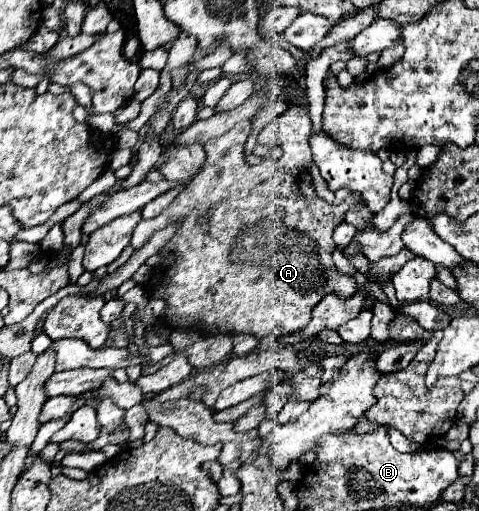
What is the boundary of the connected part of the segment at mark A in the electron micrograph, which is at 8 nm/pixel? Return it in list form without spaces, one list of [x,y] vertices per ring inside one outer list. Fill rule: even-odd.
[[[291,105],[289,109],[289,121],[285,121],[285,115],[283,119],[279,119],[283,123],[283,137],[281,137],[281,149],[283,149],[283,155],[279,159],[269,159],[265,163],[259,163],[259,165],[247,165],[245,163],[245,155],[243,155],[243,145],[245,145],[245,133],[239,133],[237,129],[245,129],[245,123],[237,123],[229,133],[217,137],[217,139],[211,139],[207,141],[203,147],[207,151],[207,163],[205,163],[205,169],[191,181],[187,183],[187,187],[183,189],[183,193],[179,193],[179,197],[175,197],[175,201],[155,219],[149,219],[149,221],[141,221],[135,231],[133,231],[133,239],[131,239],[131,247],[133,249],[139,249],[143,247],[151,237],[153,233],[165,229],[167,225],[171,225],[173,221],[179,223],[175,235],[163,245],[163,251],[159,251],[161,255],[161,263],[151,271],[151,283],[147,285],[149,293],[157,293],[165,303],[165,323],[173,329],[197,329],[197,331],[209,331],[209,333],[227,333],[227,335],[233,335],[233,333],[251,333],[255,335],[257,339],[263,339],[263,337],[285,337],[285,335],[293,335],[297,331],[301,331],[303,327],[307,327],[307,323],[311,321],[311,311],[313,307],[329,293],[337,293],[339,297],[351,297],[355,291],[357,291],[357,281],[351,273],[341,273],[335,263],[333,263],[333,249],[335,249],[335,243],[333,243],[333,231],[337,225],[341,225],[345,221],[345,215],[347,211],[357,211],[359,207],[363,207],[363,199],[359,193],[351,193],[341,205],[331,205],[327,201],[323,201],[315,189],[313,189],[313,183],[311,183],[311,173],[309,169],[313,167],[313,161],[311,161],[311,151],[309,151],[309,145],[307,145],[307,137],[311,135],[311,119],[309,119],[309,107],[307,105]],[[205,213],[211,213],[209,221],[205,223],[199,223],[199,219],[205,215]]]

